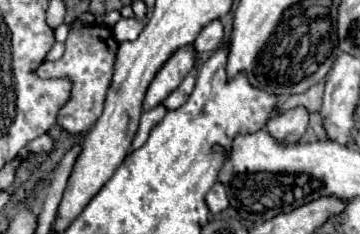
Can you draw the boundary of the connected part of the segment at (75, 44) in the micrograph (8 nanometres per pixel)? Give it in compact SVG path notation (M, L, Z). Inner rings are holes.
M73 20L69 24L69 36L65 40L63 56L57 62L43 62L39 66L37 74L41 78L67 78L73 84L71 98L65 102L65 106L59 110L59 116L57 116L57 124L69 134L73 136L85 134L87 130L93 128L93 124L101 116L103 102L105 102L113 72L115 72L117 50L119 50L119 44L109 26L81 24L79 20Z

